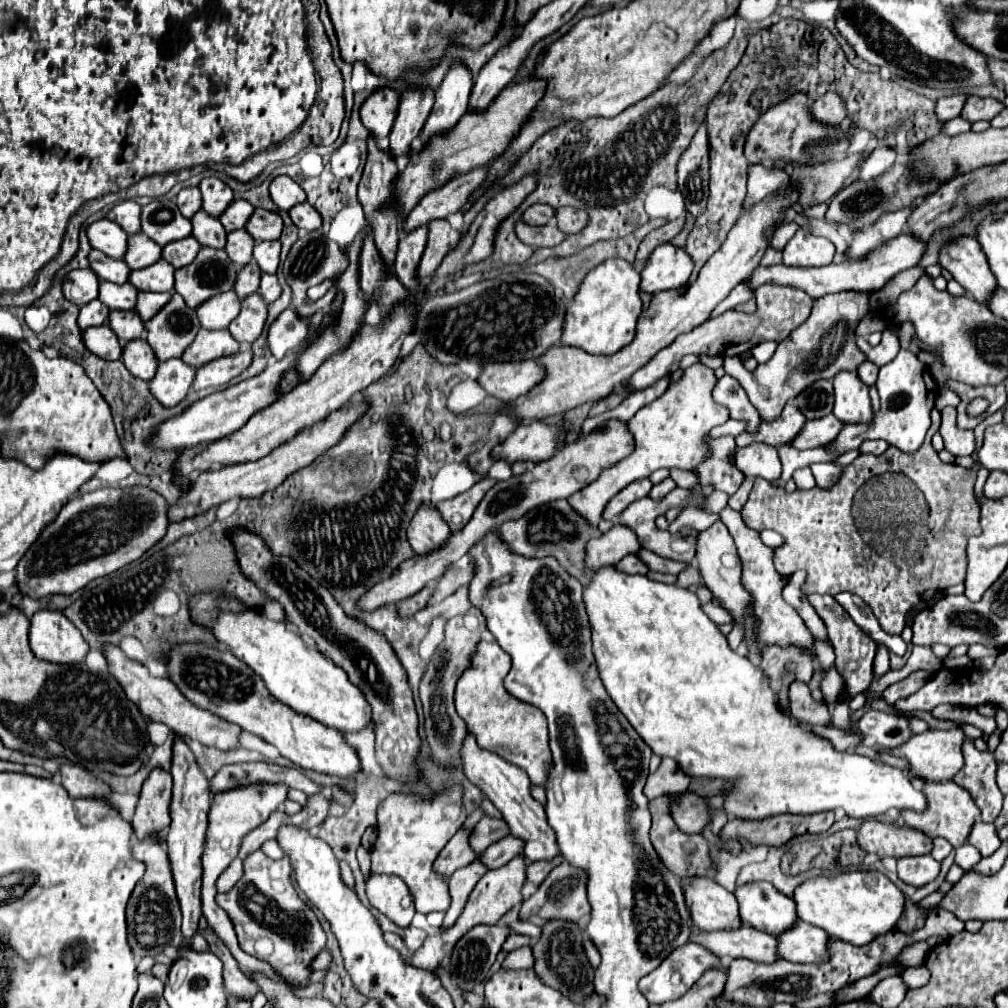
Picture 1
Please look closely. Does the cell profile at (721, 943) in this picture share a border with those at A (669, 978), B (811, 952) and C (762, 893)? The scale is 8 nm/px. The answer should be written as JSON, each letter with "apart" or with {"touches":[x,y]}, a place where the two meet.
{"A":{"touches":[707,948]},"B":{"touches":[776,948]},"C":{"touches":[759,930]}}

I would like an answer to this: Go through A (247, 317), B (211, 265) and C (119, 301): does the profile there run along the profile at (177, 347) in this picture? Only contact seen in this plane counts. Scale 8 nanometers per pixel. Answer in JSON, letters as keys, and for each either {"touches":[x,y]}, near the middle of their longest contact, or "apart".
{"A":"apart","B":{"touches":[184,300]},"C":"apart"}

